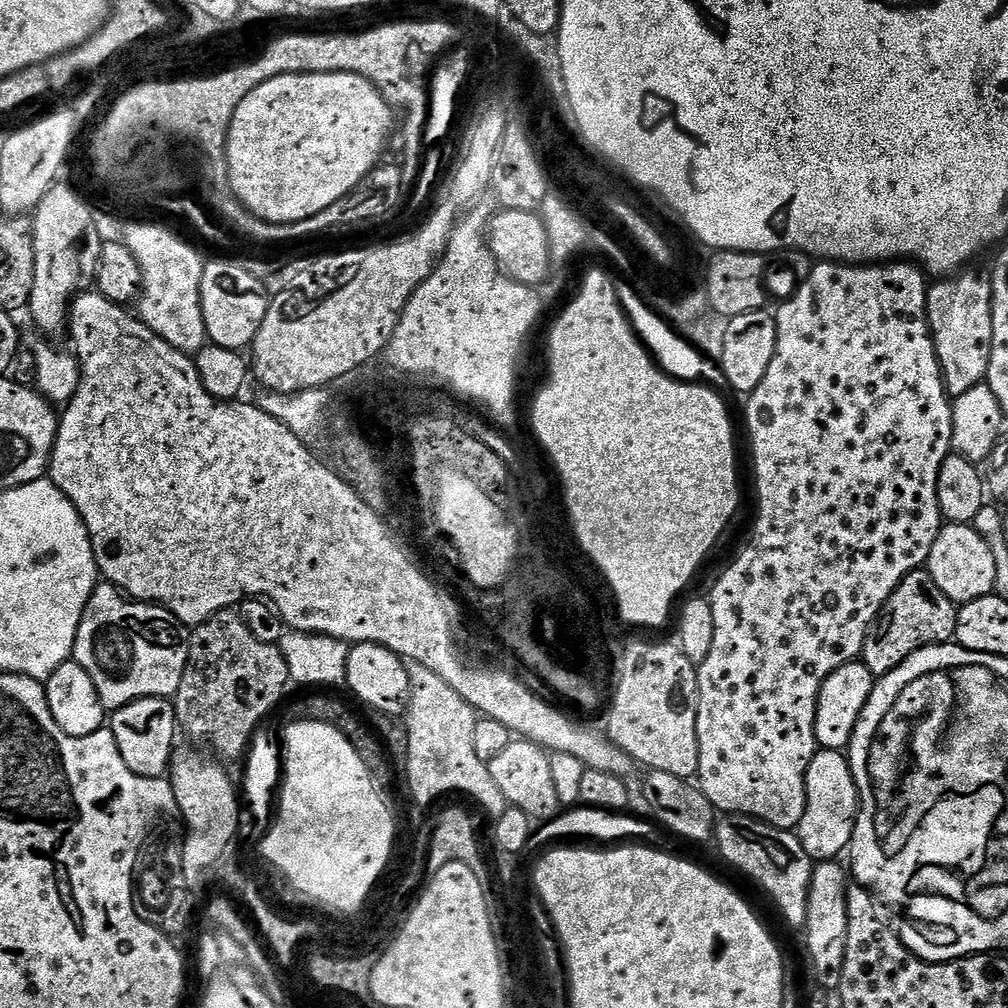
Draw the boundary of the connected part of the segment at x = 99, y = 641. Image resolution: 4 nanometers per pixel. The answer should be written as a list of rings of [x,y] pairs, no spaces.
[[[107,582],[97,583],[96,588],[90,594],[90,602],[86,602],[86,610],[82,614],[82,622],[78,626],[78,638],[72,651],[73,657],[94,678],[94,690],[98,690],[98,698],[102,698],[105,709],[115,710],[122,708],[136,699],[154,698],[155,696],[172,698],[175,697],[178,686],[182,682],[182,674],[186,670],[186,662],[190,654],[190,628],[189,625],[183,624],[169,608],[162,608],[159,604],[151,602],[141,602],[129,598],[121,592],[114,584]]]

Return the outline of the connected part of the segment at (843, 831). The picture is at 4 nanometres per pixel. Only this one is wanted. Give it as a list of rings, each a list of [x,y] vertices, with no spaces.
[[[820,748],[808,767],[806,774],[808,801],[800,819],[798,835],[806,854],[813,862],[835,861],[849,851],[856,825],[856,815],[860,813],[860,790],[854,782],[854,774],[843,751],[835,752]]]

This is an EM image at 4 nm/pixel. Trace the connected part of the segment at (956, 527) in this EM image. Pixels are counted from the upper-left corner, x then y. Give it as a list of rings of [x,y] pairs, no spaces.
[[[945,523],[930,550],[926,570],[938,582],[938,590],[957,606],[969,604],[974,598],[991,596],[996,591],[994,554],[990,554],[990,546],[986,546],[972,524]]]

